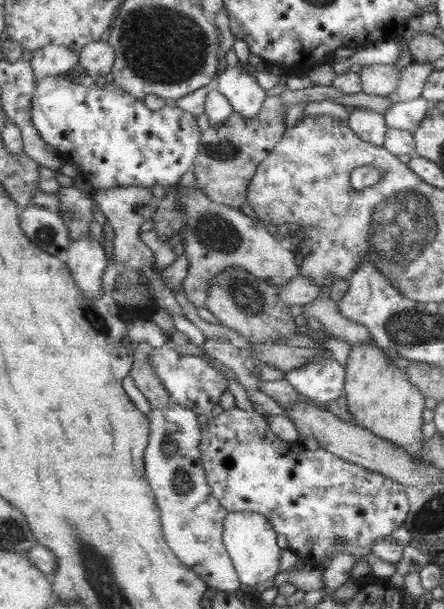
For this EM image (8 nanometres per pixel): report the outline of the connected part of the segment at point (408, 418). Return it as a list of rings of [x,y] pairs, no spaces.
[[[370,340],[368,344],[351,344],[346,365],[346,394],[353,422],[369,428],[375,436],[389,440],[417,459],[425,459],[421,449],[421,410],[423,394],[414,387],[406,372],[394,364],[389,354]]]

